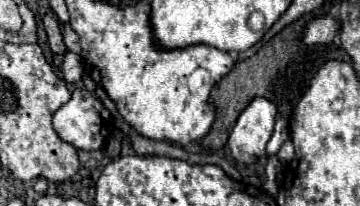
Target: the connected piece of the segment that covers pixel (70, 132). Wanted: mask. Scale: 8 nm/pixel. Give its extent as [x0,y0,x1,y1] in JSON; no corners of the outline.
[54,89,112,151]

